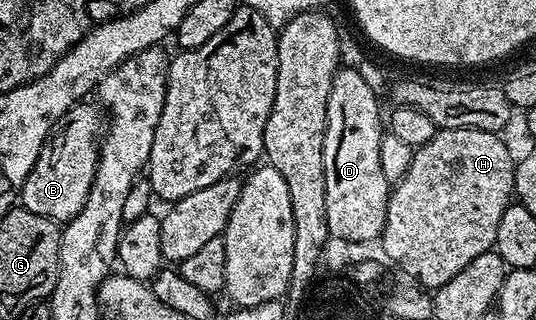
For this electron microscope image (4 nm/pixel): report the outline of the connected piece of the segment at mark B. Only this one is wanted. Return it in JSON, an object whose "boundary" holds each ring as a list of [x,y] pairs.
{"boundary":[[[88,104],[75,105],[54,123],[38,159],[34,159],[34,167],[30,167],[30,175],[26,175],[26,183],[22,183],[19,204],[34,211],[34,215],[67,223],[82,211],[86,195],[90,195],[100,158],[98,146],[102,140],[102,113],[95,104]]]}

